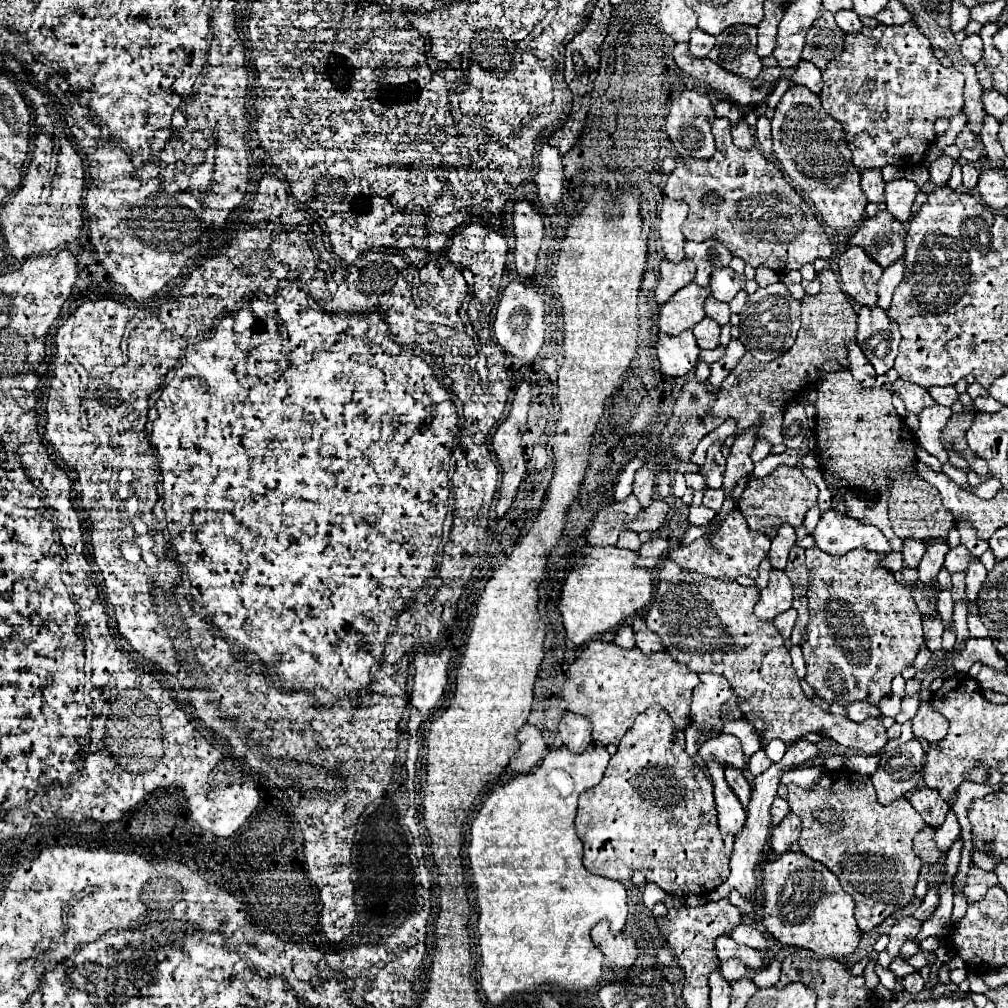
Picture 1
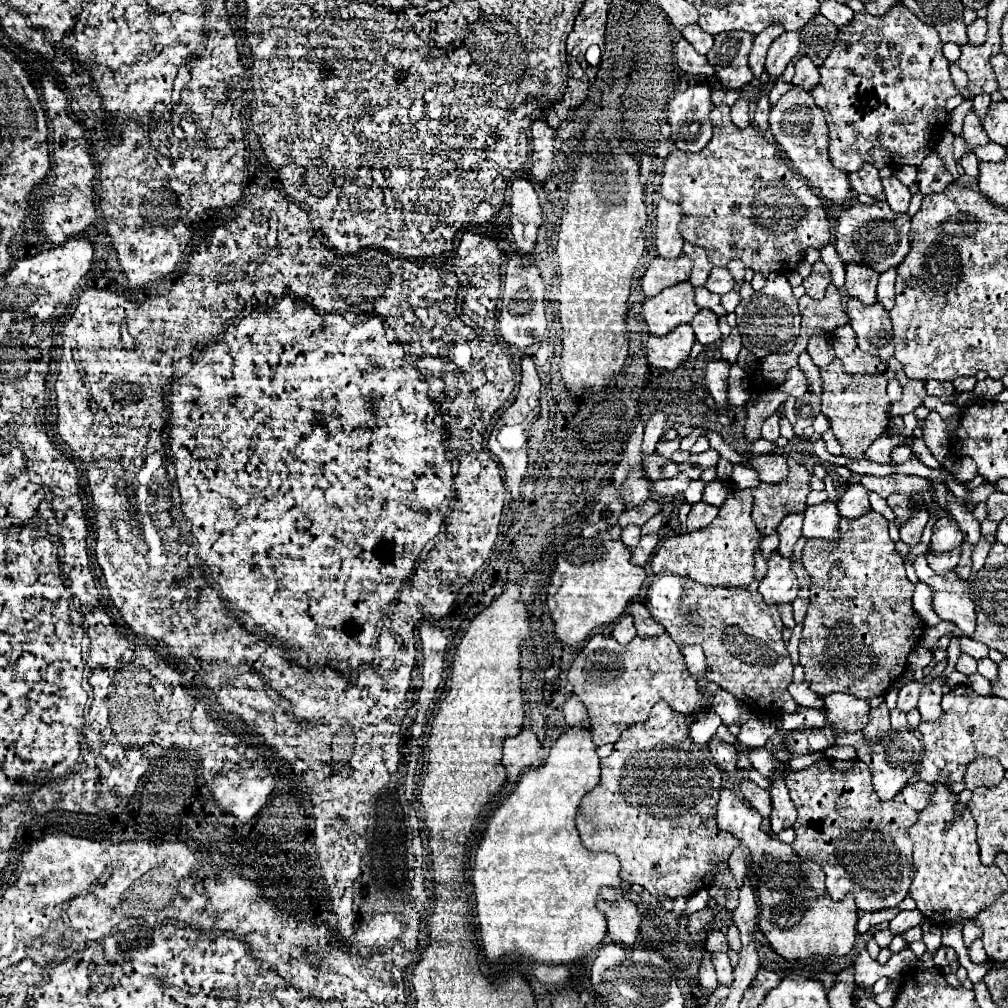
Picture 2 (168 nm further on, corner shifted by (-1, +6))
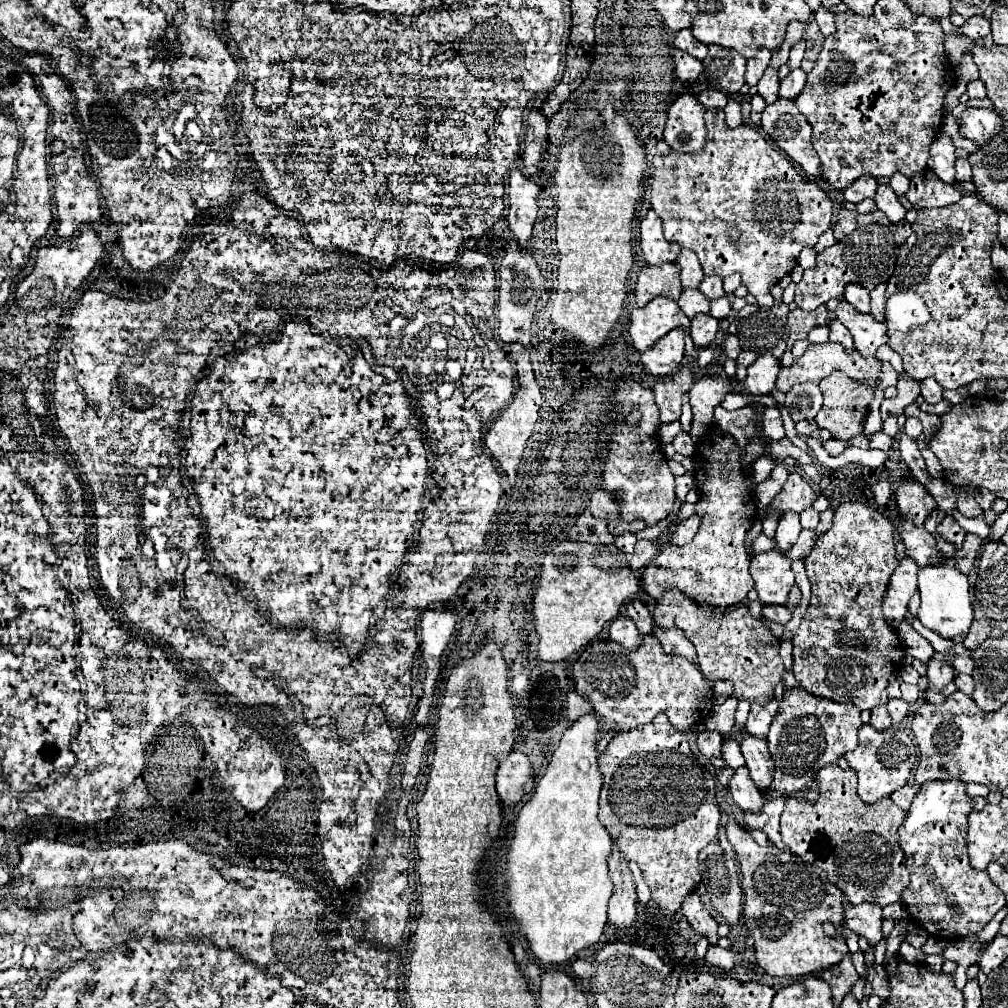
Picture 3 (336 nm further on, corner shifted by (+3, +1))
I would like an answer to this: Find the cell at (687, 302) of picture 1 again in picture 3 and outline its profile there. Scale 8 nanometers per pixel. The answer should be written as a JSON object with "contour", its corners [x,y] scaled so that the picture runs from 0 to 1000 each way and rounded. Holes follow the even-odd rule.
{"contour":[[[651,295],[641,305],[629,307],[623,320],[623,330],[631,348],[639,350],[645,346],[655,334],[663,328],[679,324],[683,326],[683,314],[675,309],[675,305],[663,295]]]}

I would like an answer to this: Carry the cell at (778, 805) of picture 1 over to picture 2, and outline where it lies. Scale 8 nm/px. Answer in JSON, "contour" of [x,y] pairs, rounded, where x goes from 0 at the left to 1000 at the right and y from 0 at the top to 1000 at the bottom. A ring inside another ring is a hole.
{"contour":[[[738,774],[734,780],[738,792],[756,808],[756,812],[762,812],[766,808],[766,792],[762,784],[752,782],[746,774]]]}

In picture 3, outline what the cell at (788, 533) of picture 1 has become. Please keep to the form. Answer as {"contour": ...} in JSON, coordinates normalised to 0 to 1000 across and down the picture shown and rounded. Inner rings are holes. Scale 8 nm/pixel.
{"contour":[[[778,509],[772,517],[772,525],[770,525],[770,533],[768,533],[772,539],[772,547],[782,549],[784,543],[790,539],[794,527],[796,527],[796,523],[794,523],[792,509]]]}

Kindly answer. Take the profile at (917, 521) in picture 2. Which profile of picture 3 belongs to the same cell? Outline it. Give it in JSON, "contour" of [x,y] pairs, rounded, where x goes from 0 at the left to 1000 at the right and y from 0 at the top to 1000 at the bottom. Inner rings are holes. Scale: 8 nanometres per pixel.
{"contour":[[[897,475],[887,485],[889,501],[897,509],[899,515],[905,515],[907,521],[917,521],[919,513],[929,505],[929,497],[925,497],[921,485],[907,475]]]}

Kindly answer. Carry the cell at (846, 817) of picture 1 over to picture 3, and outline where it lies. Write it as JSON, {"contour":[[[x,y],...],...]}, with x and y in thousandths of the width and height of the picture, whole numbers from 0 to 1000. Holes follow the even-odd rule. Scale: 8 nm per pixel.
{"contour":[[[819,759],[812,765],[810,775],[813,779],[813,791],[806,799],[796,793],[782,791],[776,807],[776,834],[784,844],[800,856],[808,856],[817,862],[823,876],[827,876],[839,892],[847,898],[855,894],[871,896],[879,900],[891,896],[895,884],[903,876],[897,846],[891,838],[891,820],[895,818],[899,805],[895,805],[883,791],[869,799],[857,797],[849,787],[849,767],[837,765],[831,759]]]}

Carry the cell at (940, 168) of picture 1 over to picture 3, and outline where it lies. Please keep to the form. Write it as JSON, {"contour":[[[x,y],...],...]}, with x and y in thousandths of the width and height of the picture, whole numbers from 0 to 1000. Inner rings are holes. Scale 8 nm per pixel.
{"contour":[[[917,168],[903,178],[903,188],[897,195],[911,209],[911,207],[919,207],[919,205],[944,203],[944,201],[952,199],[954,193],[946,184],[933,180],[923,168]]]}

